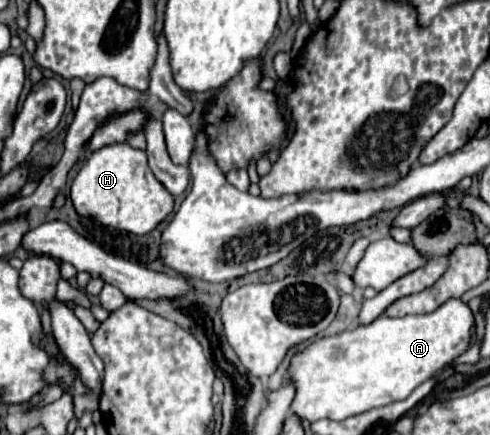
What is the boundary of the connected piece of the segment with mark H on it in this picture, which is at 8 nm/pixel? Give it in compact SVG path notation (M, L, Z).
M126 142L108 144L94 150L76 174L70 198L80 216L94 218L102 226L144 236L152 232L174 210L174 196L156 180L146 162L146 152Z

